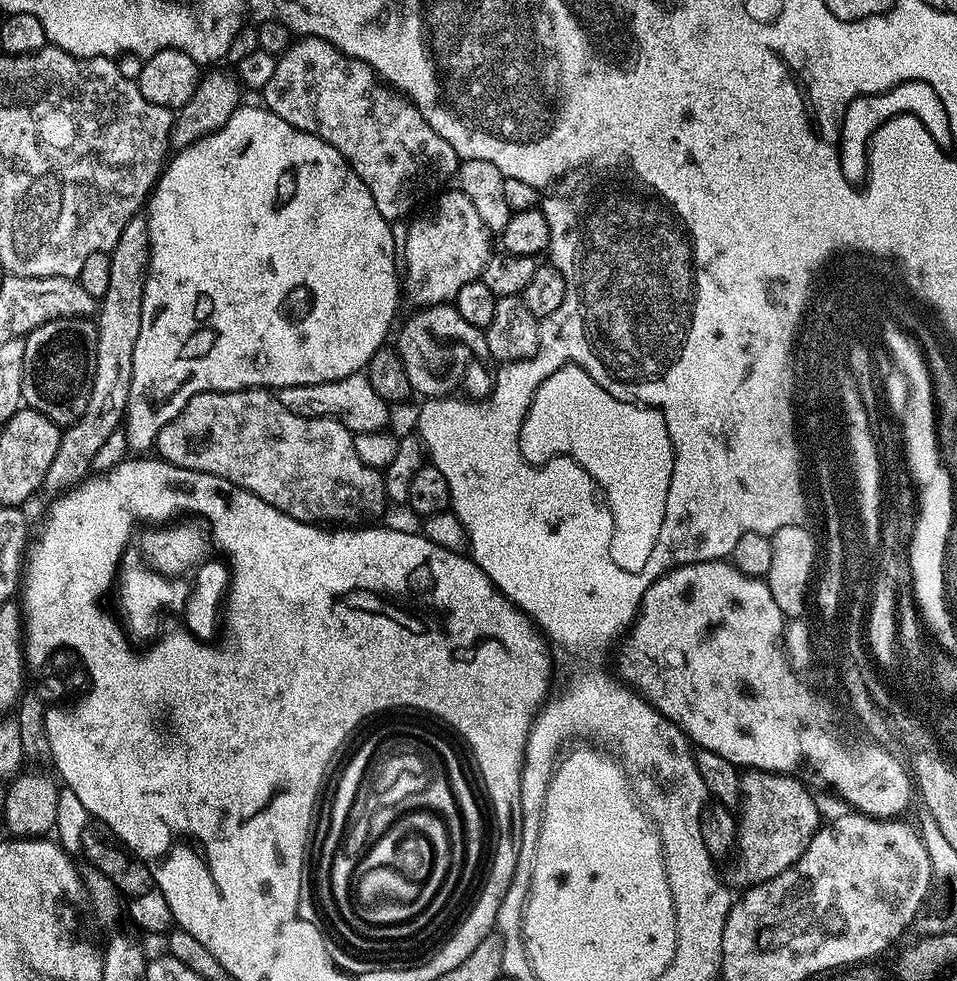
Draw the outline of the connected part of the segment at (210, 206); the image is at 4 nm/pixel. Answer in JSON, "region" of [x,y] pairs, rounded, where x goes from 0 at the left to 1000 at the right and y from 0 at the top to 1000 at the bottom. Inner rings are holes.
{"region":[[[252,108],[247,111],[245,116],[240,116],[236,128],[232,128],[224,137],[211,141],[207,146],[189,152],[184,159],[168,174],[163,191],[160,192],[159,199],[153,208],[159,262],[155,268],[155,286],[148,304],[148,336],[144,336],[144,349],[140,353],[140,381],[136,389],[134,419],[130,422],[127,433],[130,444],[134,448],[134,456],[142,463],[150,463],[148,461],[153,460],[154,457],[158,458],[162,454],[165,446],[165,438],[169,438],[169,434],[173,434],[173,430],[178,430],[183,426],[190,418],[190,414],[194,414],[194,410],[199,410],[199,406],[203,406],[203,402],[211,402],[212,400],[248,400],[254,396],[292,398],[299,393],[320,393],[321,391],[349,389],[353,385],[362,385],[371,379],[380,379],[385,374],[387,365],[391,365],[391,361],[397,355],[402,354],[404,347],[401,346],[404,345],[405,337],[408,337],[408,343],[412,331],[415,329],[414,313],[418,310],[418,298],[420,302],[420,281],[416,276],[416,241],[410,238],[411,229],[403,222],[399,222],[399,218],[395,218],[395,210],[391,210],[391,198],[387,198],[382,186],[378,186],[378,181],[374,181],[374,177],[365,169],[362,161],[357,161],[357,157],[353,157],[353,153],[349,153],[349,149],[345,149],[336,141],[332,141],[323,135],[311,133],[307,128],[303,128],[303,124],[295,124],[295,120],[290,120],[290,116],[286,116],[278,109],[258,110],[258,108]]]}

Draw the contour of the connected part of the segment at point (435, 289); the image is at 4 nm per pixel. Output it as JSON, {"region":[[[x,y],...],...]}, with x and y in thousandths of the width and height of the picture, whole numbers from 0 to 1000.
{"region":[[[480,194],[468,195],[461,195],[455,201],[456,209],[452,212],[444,211],[427,230],[426,238],[420,241],[420,273],[424,278],[424,298],[431,301],[435,312],[475,307],[479,296],[483,296],[487,287],[502,284],[502,276],[516,256],[515,238],[510,235],[508,226],[504,226],[499,214],[495,214],[491,202],[487,202],[487,198]]]}

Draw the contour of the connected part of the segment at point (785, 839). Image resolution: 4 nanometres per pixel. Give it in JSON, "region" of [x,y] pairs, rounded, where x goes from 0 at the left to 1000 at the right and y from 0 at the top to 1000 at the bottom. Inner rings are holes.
{"region":[[[782,785],[776,788],[774,796],[775,806],[775,829],[771,836],[771,873],[777,876],[777,885],[782,890],[777,893],[777,901],[785,903],[788,901],[795,901],[801,897],[808,897],[810,893],[816,893],[825,883],[830,883],[830,879],[834,879],[834,875],[838,875],[838,871],[842,871],[842,866],[846,862],[846,858],[851,854],[851,850],[859,842],[859,835],[857,836],[857,824],[853,821],[853,815],[847,811],[845,800],[839,794],[833,793],[828,789],[810,789],[807,787],[792,787],[789,785]]]}

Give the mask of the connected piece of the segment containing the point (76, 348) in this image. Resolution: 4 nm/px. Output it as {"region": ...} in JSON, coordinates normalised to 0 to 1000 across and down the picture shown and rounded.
{"region":[[[78,322],[48,328],[29,339],[27,350],[29,356],[25,366],[25,388],[23,389],[25,412],[48,422],[48,426],[52,426],[57,432],[70,434],[82,431],[90,422],[90,414],[94,414],[94,402],[98,398],[98,379],[102,373],[101,327]]]}

